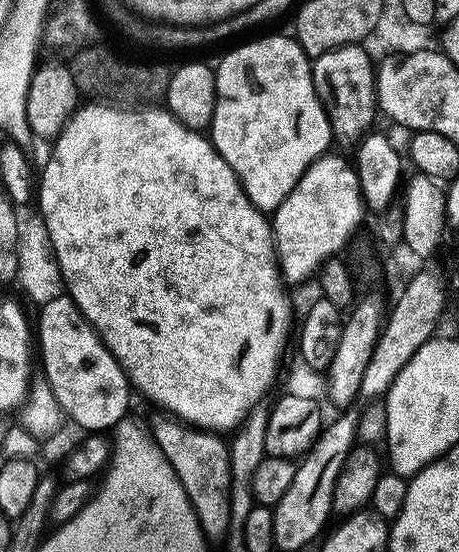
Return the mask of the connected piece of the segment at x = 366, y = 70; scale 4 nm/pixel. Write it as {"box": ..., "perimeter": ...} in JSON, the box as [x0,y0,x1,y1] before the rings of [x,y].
{"box":[311,44,377,146],"perimeter":[[[359,44],[338,46],[318,55],[311,62],[311,75],[319,103],[331,122],[334,141],[343,146],[356,143],[368,129],[366,127],[377,117],[375,94],[376,63]]]}

